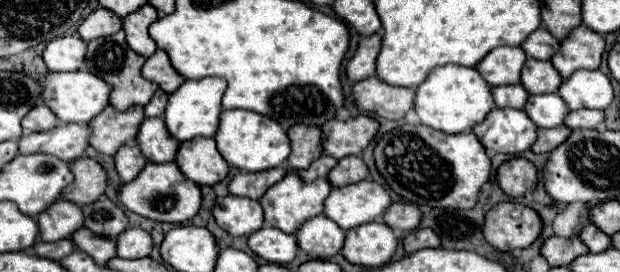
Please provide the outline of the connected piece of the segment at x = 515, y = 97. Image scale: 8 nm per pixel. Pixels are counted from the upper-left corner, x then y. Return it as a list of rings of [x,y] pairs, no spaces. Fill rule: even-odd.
[[[500,85],[500,87],[492,87],[492,97],[498,107],[522,109],[528,99],[528,91],[524,91],[524,87],[520,85]]]

